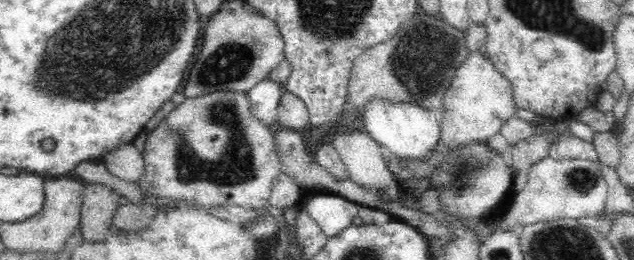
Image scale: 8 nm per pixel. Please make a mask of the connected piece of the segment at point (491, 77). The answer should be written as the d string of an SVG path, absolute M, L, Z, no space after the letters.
M479 51L469 53L465 62L458 66L456 74L451 80L451 86L447 88L442 97L443 112L438 115L441 126L441 140L445 141L447 147L456 147L459 143L471 143L474 139L491 138L501 132L503 124L507 120L515 117L516 102L513 101L511 94L511 85L506 81L487 58L482 56Z

